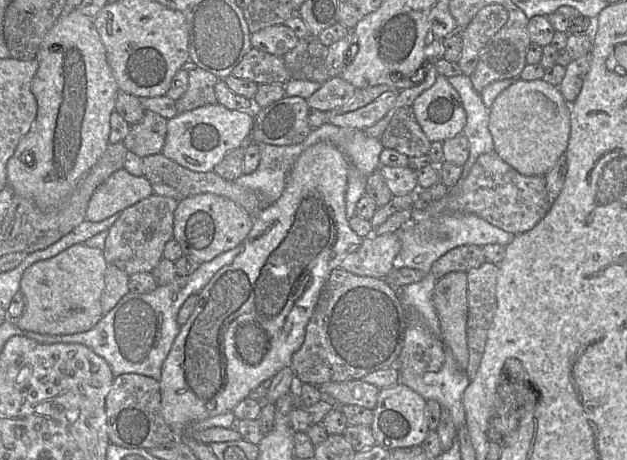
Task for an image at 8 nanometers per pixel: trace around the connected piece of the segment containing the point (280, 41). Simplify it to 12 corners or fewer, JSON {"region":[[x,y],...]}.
{"region":[[285,24],[252,33],[252,47],[283,56],[299,41]]}

